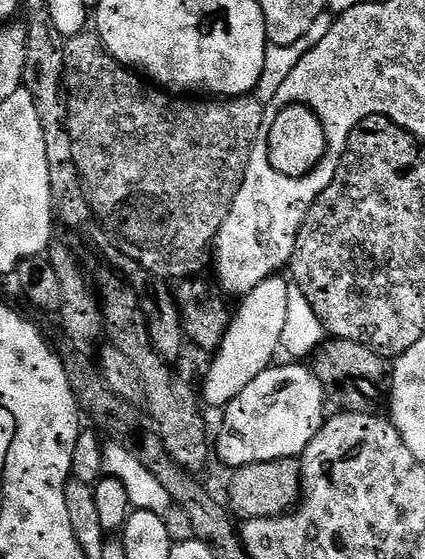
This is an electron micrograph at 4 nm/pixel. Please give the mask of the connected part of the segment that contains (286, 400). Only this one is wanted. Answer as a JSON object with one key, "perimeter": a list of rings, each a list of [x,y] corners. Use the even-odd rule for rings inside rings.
{"perimeter":[[[273,364],[263,370],[233,402],[223,407],[224,423],[220,426],[220,435],[214,438],[214,454],[221,458],[228,465],[228,468],[245,466],[246,464],[258,464],[262,460],[278,460],[279,458],[299,458],[305,448],[318,436],[318,432],[324,427],[326,413],[326,399],[324,389],[314,376],[314,372],[307,365],[292,364],[296,366],[279,366]]]}

